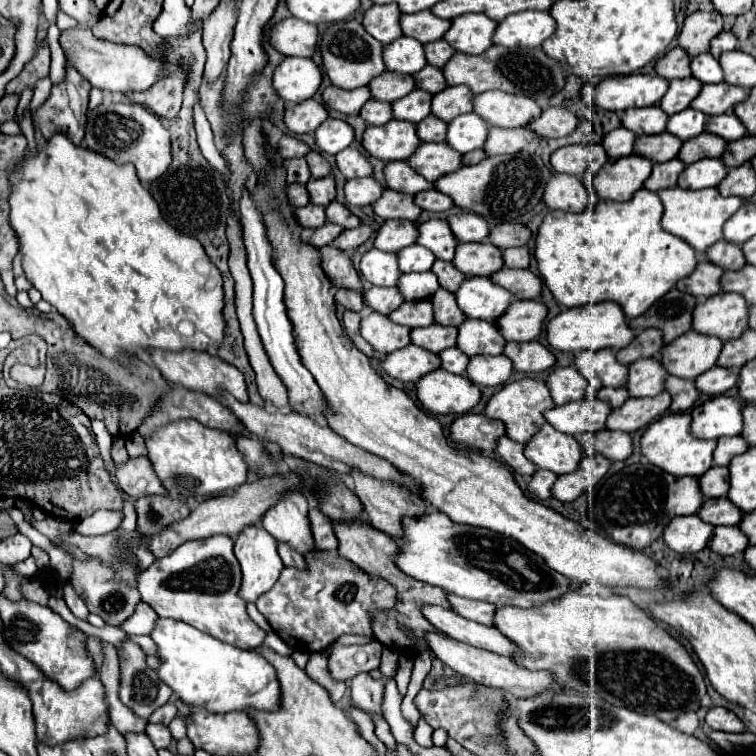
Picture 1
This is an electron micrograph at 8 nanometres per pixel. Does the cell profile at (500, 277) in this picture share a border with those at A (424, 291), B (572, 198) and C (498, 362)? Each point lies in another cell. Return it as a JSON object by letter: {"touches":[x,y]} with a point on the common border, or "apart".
{"A":"apart","B":"apart","C":"apart"}

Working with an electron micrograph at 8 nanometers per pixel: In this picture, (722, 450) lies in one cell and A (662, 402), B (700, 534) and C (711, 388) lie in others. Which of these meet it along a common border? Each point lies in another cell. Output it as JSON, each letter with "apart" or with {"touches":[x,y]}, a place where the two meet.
{"A":"apart","B":"apart","C":"apart"}

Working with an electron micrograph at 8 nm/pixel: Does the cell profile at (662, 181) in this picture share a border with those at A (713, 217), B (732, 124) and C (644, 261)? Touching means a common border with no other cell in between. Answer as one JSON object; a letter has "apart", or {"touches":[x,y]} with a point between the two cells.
{"A":{"touches":[666,187]},"B":"apart","C":{"touches":[650,189]}}

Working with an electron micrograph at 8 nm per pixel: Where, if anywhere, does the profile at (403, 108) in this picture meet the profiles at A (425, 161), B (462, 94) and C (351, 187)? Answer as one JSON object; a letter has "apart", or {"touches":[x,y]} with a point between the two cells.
{"A":"apart","B":{"touches":[430,103]},"C":"apart"}

